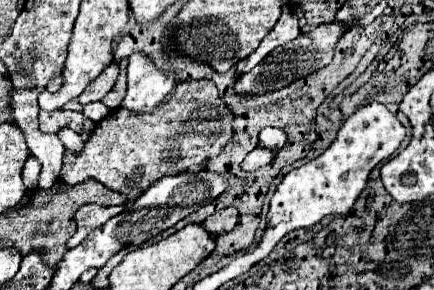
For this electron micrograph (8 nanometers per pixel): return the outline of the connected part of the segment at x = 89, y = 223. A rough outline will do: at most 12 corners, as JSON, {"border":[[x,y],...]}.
{"border":[[94,203],[76,211],[78,229],[68,247],[78,247],[94,229],[124,211],[124,205]]}

